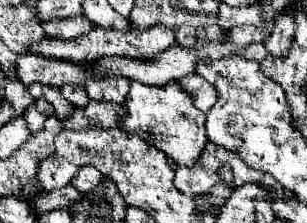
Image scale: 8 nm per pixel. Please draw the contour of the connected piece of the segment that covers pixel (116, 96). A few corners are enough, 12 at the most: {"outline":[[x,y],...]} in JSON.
{"outline":[[126,77],[88,81],[90,99],[124,103],[128,95]]}

